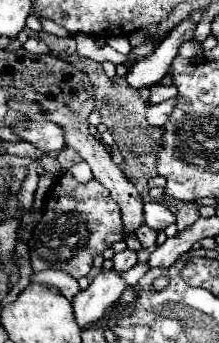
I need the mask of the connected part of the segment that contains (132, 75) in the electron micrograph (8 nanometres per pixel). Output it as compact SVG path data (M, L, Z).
M182 21L176 29L172 29L170 35L158 45L158 49L152 55L136 61L130 67L126 75L126 83L136 91L140 91L142 87L156 85L164 77L164 73L170 69L172 59L178 53L178 47L184 41L190 41L194 37L194 27L196 25L190 21Z

